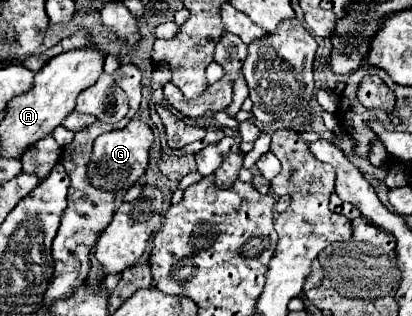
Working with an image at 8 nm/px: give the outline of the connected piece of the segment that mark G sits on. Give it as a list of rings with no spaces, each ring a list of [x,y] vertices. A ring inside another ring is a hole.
[[[132,118],[122,130],[112,130],[96,138],[92,162],[88,166],[88,178],[96,188],[128,190],[148,166],[148,150],[152,146],[152,128],[138,118]]]

